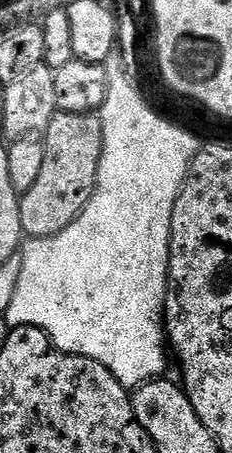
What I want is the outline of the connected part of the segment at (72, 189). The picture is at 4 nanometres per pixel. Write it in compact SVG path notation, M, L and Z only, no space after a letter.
M55 113L49 127L43 130L44 149L41 171L33 187L19 199L21 227L28 238L55 237L89 203L97 183L97 167L101 161L103 125L95 113Z

